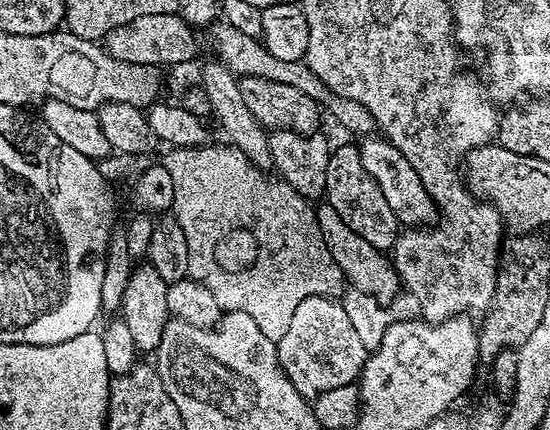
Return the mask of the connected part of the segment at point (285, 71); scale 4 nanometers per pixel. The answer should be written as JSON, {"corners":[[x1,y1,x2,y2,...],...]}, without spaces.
{"corners":[[226,23,220,25,215,33,217,37,217,59,223,65,229,67,231,73,237,77,261,77,261,79,273,79,279,83,285,83,286,86,297,87,298,90,309,95,310,99,316,101,317,105,324,110,331,112,331,117,343,129,348,129,351,133,358,135,371,135,376,132,377,126,373,115,361,107,361,103,353,103,353,99,345,99,325,87,317,75,308,67,306,60,294,61,289,63,286,59,276,59,274,55,269,55,269,51,264,47,260,38,248,37,246,34,238,31,235,27]]}

